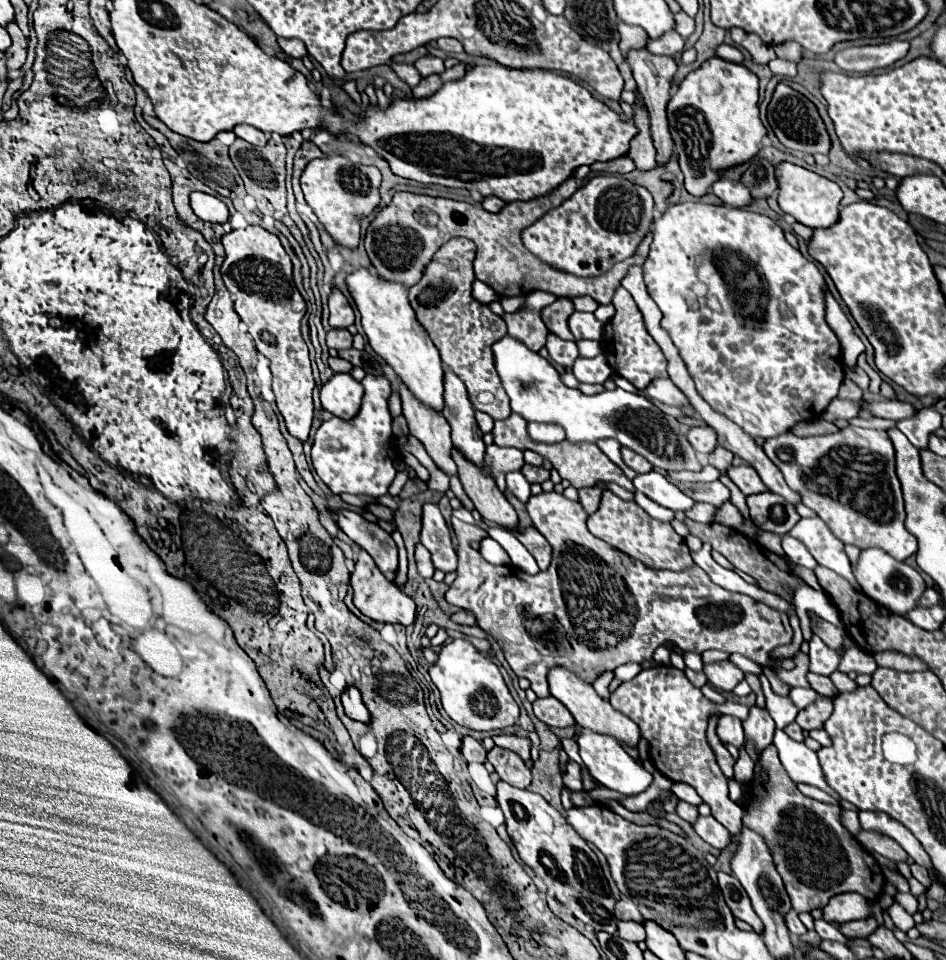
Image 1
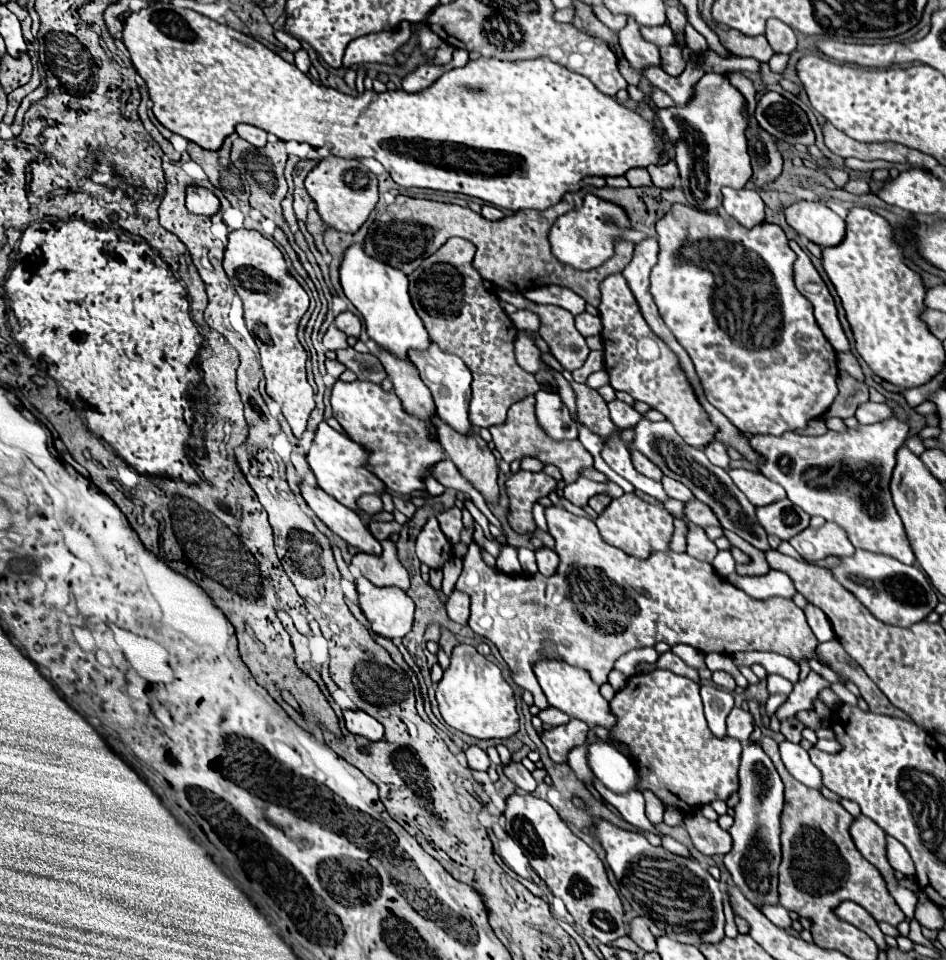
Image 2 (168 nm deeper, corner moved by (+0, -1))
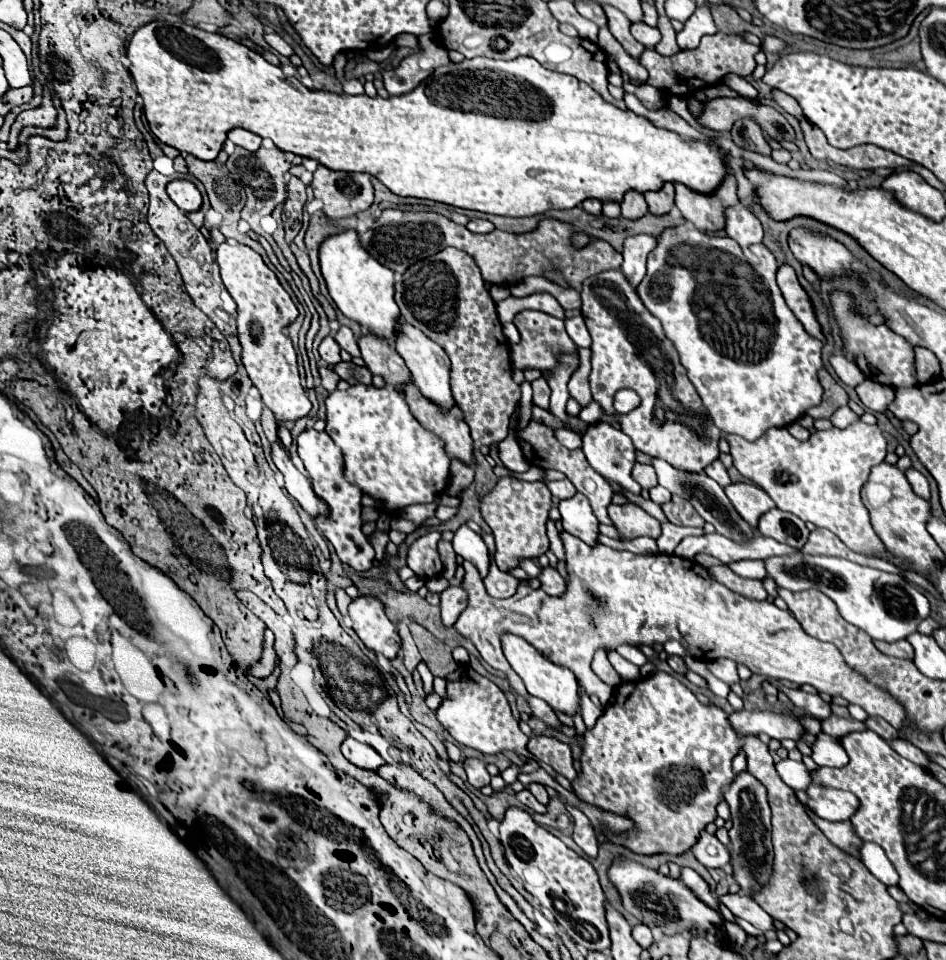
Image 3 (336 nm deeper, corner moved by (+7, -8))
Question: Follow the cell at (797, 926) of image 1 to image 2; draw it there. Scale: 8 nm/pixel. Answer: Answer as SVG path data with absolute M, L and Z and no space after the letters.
M762 905L758 909L764 913L764 917L768 917L774 925L778 925L782 929L788 929L790 923L792 923L788 911L784 907L780 907L780 905Z

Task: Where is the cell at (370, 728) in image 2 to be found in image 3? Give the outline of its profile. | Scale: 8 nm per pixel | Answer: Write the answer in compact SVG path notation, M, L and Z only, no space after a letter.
M347 736L341 744L341 752L343 756L353 762L359 768L367 768L367 770L377 770L381 764L385 764L385 760L379 756L379 752L375 748L371 748L369 744L363 744L351 736Z

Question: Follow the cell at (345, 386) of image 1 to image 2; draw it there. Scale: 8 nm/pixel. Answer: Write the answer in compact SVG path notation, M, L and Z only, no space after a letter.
M336 381L332 389L332 411L334 419L342 425L344 433L362 445L370 457L366 467L392 491L412 493L416 489L426 489L426 473L440 461L446 459L444 449L438 445L432 429L426 421L404 411L402 401L394 391L384 391L372 381L344 383Z

